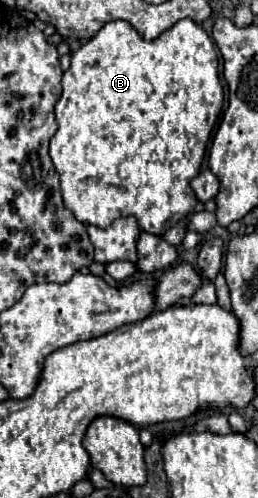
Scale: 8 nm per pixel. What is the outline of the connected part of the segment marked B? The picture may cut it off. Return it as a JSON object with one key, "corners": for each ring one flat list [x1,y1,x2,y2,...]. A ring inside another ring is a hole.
{"corners":[[191,18,179,20,175,26,171,26,167,32,163,32,159,38,147,42,143,40,135,28,125,22,125,20,115,20,115,22,107,22,85,46,81,46,73,56,71,56,71,66,69,70,63,74,63,94,55,104,55,116,57,116,57,132,51,138,49,144,49,154,51,160,55,164,55,170,61,176,61,194,63,194,63,202,65,206,75,214,75,218,83,224,93,224,99,228,107,228,113,220,121,218,121,216,137,216,139,220,139,228,143,232,149,234,163,234,165,230,169,230,171,226,175,226,181,218,185,218,193,206,197,204,197,198,189,186,191,178,195,178,201,170,201,162,207,150,207,144,213,137,213,126,218,123,223,106,223,88,217,72,219,66,218,52,214,42,207,36,207,32,193,22]]}

